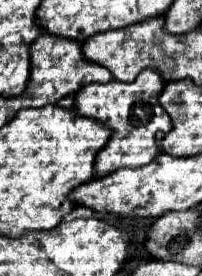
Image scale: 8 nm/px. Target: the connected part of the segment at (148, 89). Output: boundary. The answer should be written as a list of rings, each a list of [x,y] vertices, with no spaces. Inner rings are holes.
[[[143,70],[131,84],[111,80],[107,84],[87,84],[75,94],[75,112],[105,124],[111,130],[109,142],[95,158],[95,176],[107,176],[119,168],[139,168],[149,164],[161,150],[155,142],[157,132],[171,130],[171,118],[159,104],[165,82],[155,70]]]

